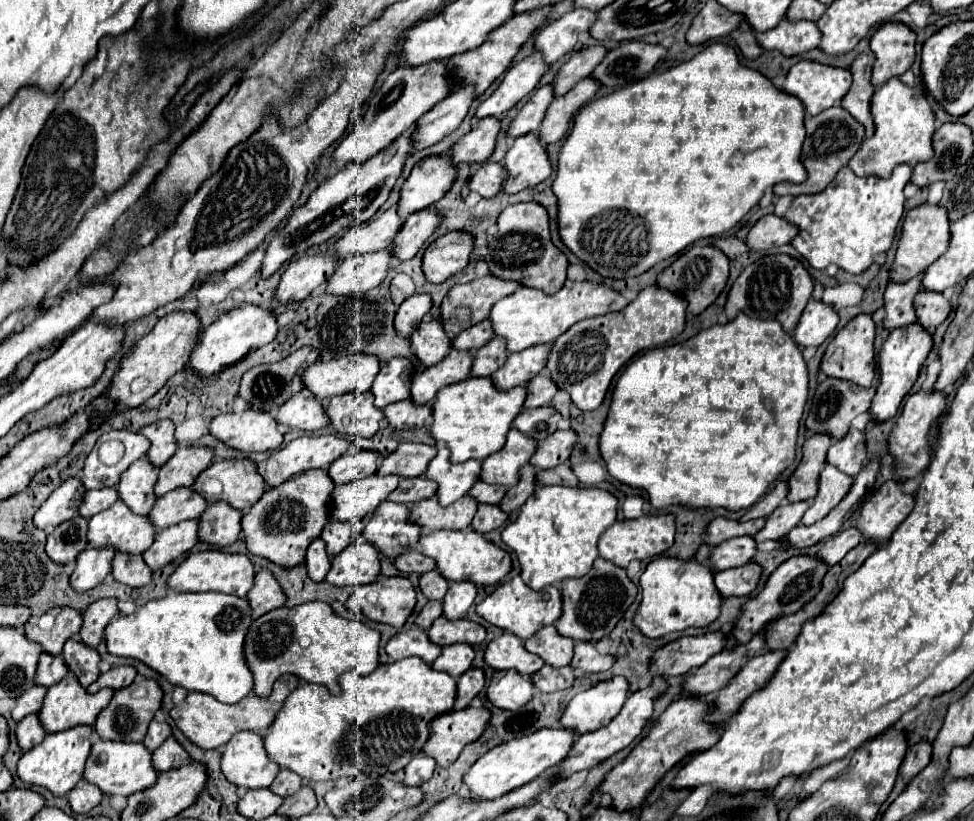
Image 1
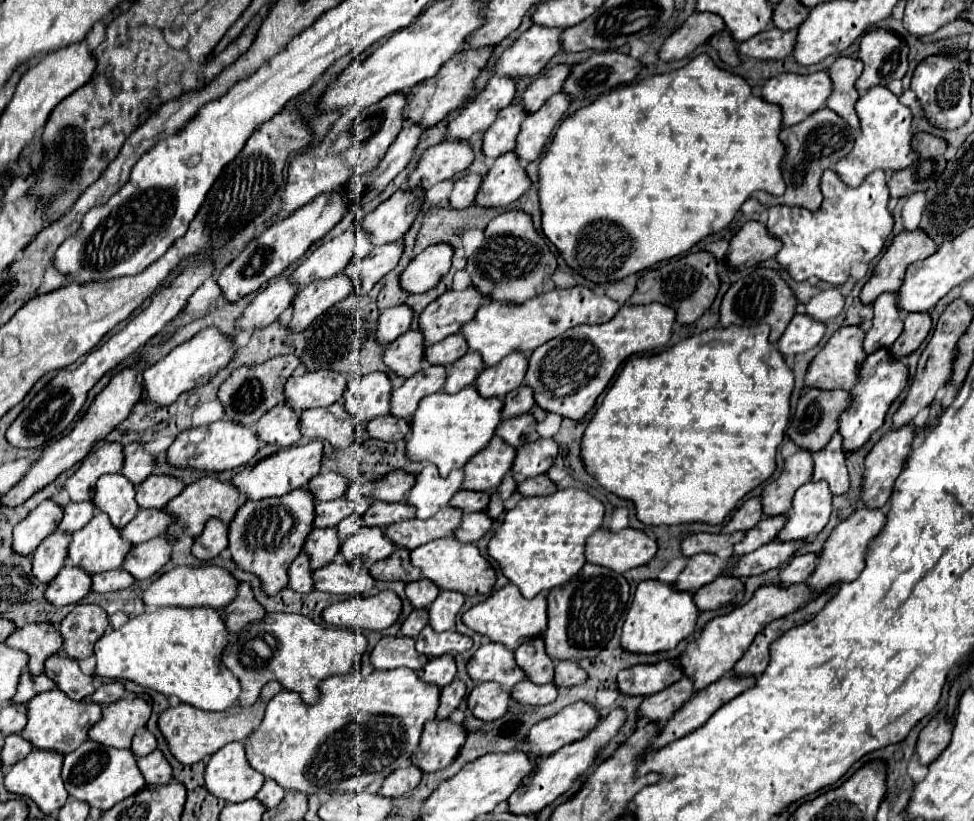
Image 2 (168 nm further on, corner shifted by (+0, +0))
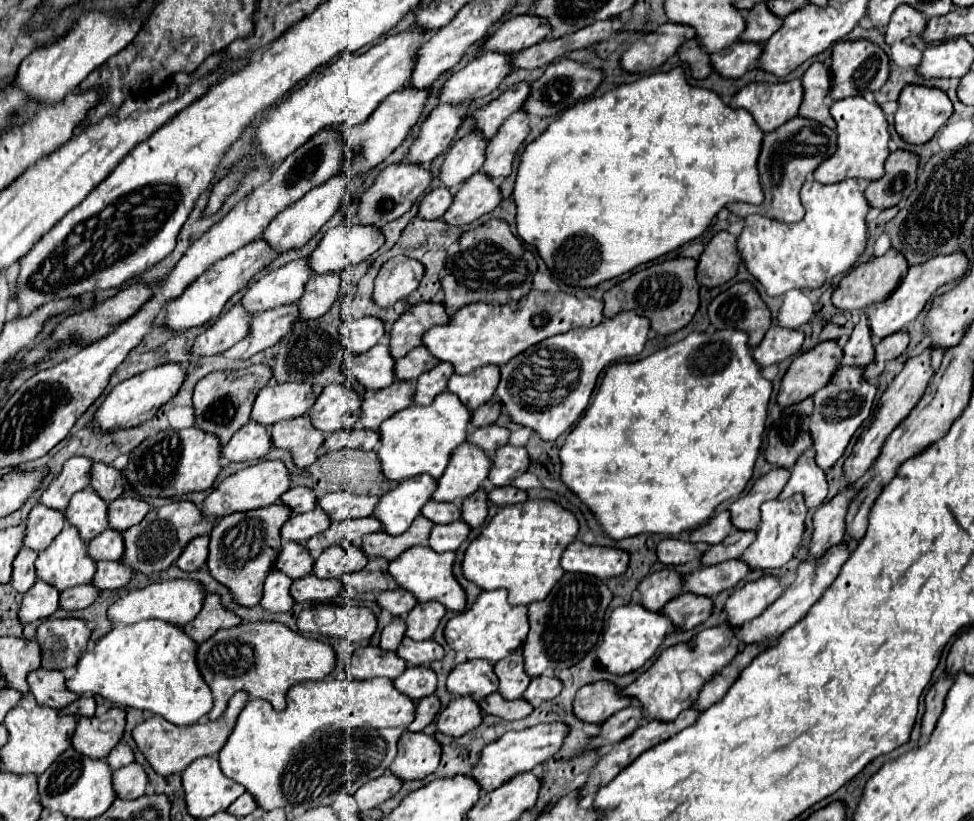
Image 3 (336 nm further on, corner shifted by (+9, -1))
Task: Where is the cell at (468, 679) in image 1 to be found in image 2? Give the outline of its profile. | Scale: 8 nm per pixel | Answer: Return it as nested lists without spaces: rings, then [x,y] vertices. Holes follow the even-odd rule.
[[[455,679],[447,687],[441,689],[441,705],[437,711],[437,719],[447,719],[461,703],[461,699],[467,695],[467,687],[461,679]]]

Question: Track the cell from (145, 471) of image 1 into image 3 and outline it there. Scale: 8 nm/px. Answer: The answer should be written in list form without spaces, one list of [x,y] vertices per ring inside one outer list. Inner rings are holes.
[[[84,488],[72,496],[64,510],[64,518],[78,530],[82,542],[90,542],[106,528],[106,502],[90,488]]]

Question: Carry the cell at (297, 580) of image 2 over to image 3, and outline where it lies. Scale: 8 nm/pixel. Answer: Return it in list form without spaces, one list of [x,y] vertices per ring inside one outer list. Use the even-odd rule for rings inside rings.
[[[272,570],[264,582],[260,606],[268,612],[288,612],[294,606],[294,600],[290,600],[290,582],[292,580],[286,578],[286,574]]]

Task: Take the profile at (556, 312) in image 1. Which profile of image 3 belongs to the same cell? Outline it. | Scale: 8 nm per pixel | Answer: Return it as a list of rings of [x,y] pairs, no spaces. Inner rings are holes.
[[[530,290],[518,302],[506,302],[506,304],[476,302],[476,304],[462,306],[450,316],[446,324],[438,324],[430,328],[422,336],[422,346],[426,346],[436,360],[450,362],[454,366],[454,374],[468,374],[488,364],[504,366],[508,360],[512,360],[526,348],[550,336],[580,326],[586,328],[598,326],[598,322],[604,320],[602,308],[604,308],[602,300],[594,300],[594,298],[580,300],[574,294],[566,294],[566,292]]]

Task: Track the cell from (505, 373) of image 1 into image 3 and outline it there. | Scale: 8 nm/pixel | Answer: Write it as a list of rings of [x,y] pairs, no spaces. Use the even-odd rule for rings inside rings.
[[[482,366],[470,374],[456,374],[448,380],[448,392],[458,394],[460,402],[470,410],[482,406],[482,402],[494,396],[498,386],[498,368],[496,366]]]

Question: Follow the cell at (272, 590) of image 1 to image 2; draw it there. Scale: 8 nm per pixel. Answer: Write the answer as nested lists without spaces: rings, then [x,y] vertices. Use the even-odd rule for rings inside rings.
[[[241,583],[233,603],[225,607],[225,623],[229,633],[237,633],[251,621],[259,621],[267,615],[265,607],[255,599],[251,583]]]

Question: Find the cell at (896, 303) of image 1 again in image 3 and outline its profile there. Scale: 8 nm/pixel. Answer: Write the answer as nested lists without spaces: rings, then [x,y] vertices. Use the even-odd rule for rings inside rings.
[[[862,316],[844,346],[840,366],[868,366],[870,360],[874,360],[874,344],[870,338],[870,328],[866,326],[866,316]]]

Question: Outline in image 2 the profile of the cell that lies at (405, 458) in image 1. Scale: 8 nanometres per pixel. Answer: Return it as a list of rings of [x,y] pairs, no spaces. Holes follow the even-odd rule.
[[[391,471],[375,481],[367,481],[363,487],[365,495],[371,495],[379,501],[405,501],[409,497],[409,491],[415,485],[415,473],[407,473],[407,471]]]

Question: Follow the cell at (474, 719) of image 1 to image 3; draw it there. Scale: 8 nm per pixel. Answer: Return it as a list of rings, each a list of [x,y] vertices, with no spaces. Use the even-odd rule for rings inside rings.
[[[404,732],[398,740],[398,754],[390,764],[390,772],[400,780],[422,780],[438,768],[440,752],[434,736]]]

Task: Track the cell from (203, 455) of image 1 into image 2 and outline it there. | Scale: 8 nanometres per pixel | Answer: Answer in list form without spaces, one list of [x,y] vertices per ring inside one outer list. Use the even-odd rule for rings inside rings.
[[[153,473],[141,485],[137,485],[137,503],[143,509],[161,509],[173,497],[177,497],[185,489],[183,479],[175,475],[157,475]]]

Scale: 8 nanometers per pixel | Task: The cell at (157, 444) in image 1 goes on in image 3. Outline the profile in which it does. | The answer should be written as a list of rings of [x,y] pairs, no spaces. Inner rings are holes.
[[[98,462],[98,466],[90,468],[90,488],[104,500],[104,502],[112,502],[122,494],[122,474],[116,468],[110,466],[102,466],[102,462]]]

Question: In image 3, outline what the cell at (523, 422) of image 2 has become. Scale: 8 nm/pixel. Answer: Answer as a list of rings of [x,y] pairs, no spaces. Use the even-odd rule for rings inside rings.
[[[490,424],[486,428],[476,428],[474,432],[470,428],[468,436],[466,436],[466,442],[476,444],[480,450],[484,450],[490,456],[490,454],[494,454],[496,448],[508,444],[508,436],[510,436],[510,432],[506,428]]]

